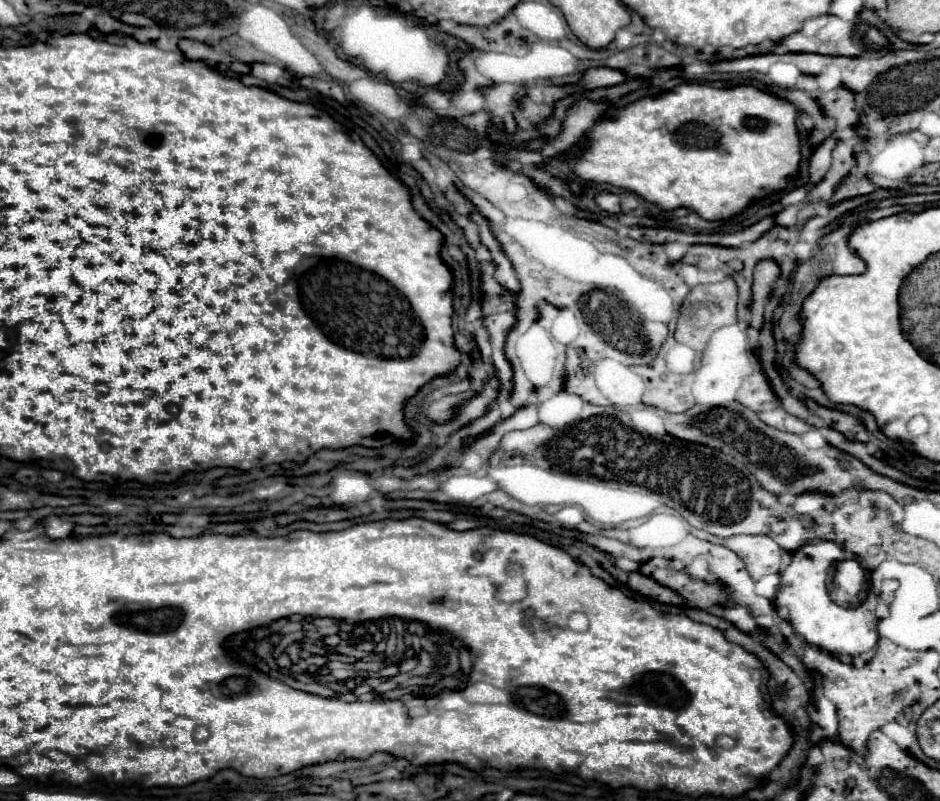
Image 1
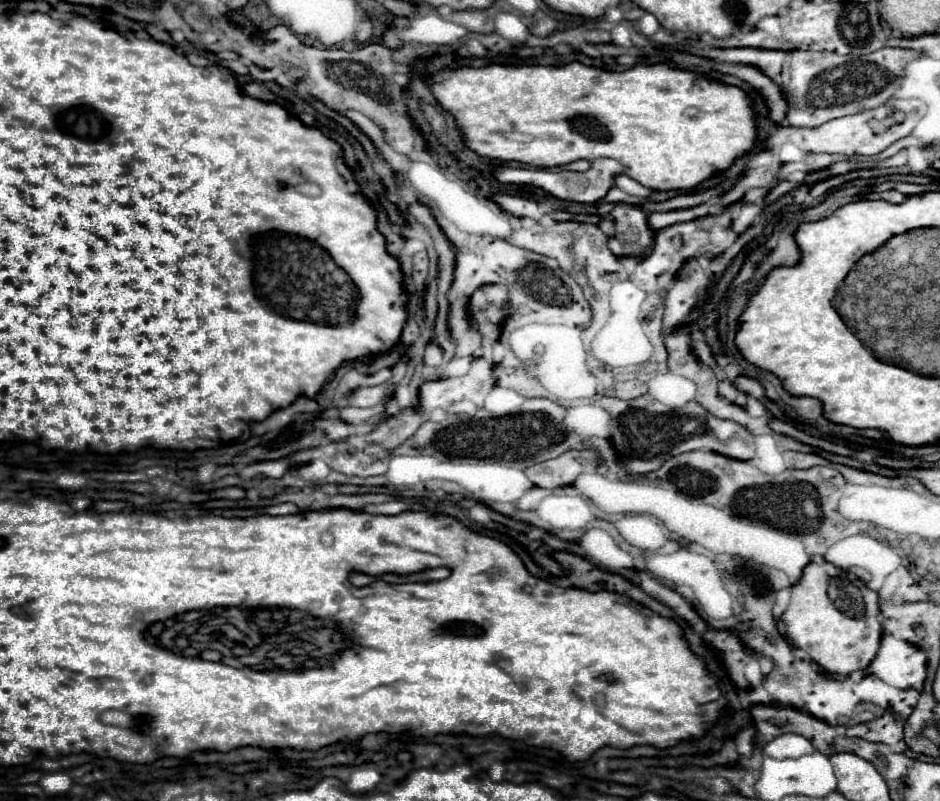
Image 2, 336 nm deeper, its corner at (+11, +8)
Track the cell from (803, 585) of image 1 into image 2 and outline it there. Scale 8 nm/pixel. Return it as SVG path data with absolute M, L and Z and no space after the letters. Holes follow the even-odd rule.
M811 561L805 567L799 585L791 587L791 601L783 613L787 623L787 637L795 647L809 653L831 675L849 675L853 671L867 669L879 649L883 627L879 623L877 593L865 585L847 583L831 587L831 577L845 577L841 569L827 561Z

